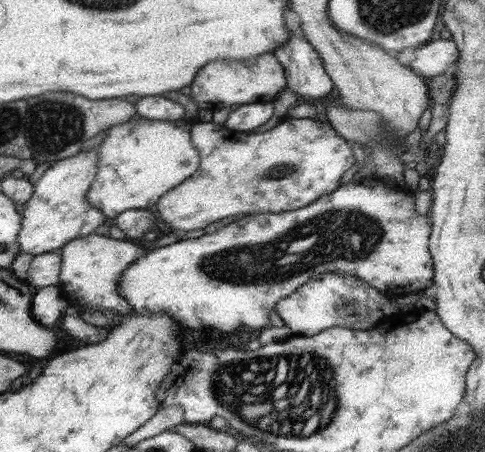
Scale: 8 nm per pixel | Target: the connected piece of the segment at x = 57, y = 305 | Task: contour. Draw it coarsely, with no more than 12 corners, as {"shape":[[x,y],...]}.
{"shape":[[58,285],[34,289],[32,317],[51,327],[69,306]]}

